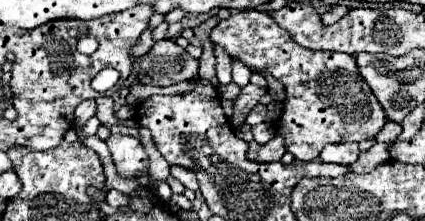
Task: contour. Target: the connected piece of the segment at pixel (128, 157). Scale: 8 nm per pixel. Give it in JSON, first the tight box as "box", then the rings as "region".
{"box":[107,134,149,180],"region":[[[111,134],[107,138],[107,146],[113,156],[117,174],[121,178],[139,180],[137,172],[147,172],[149,160],[147,160],[147,154],[137,138],[125,136],[125,134]]]}

